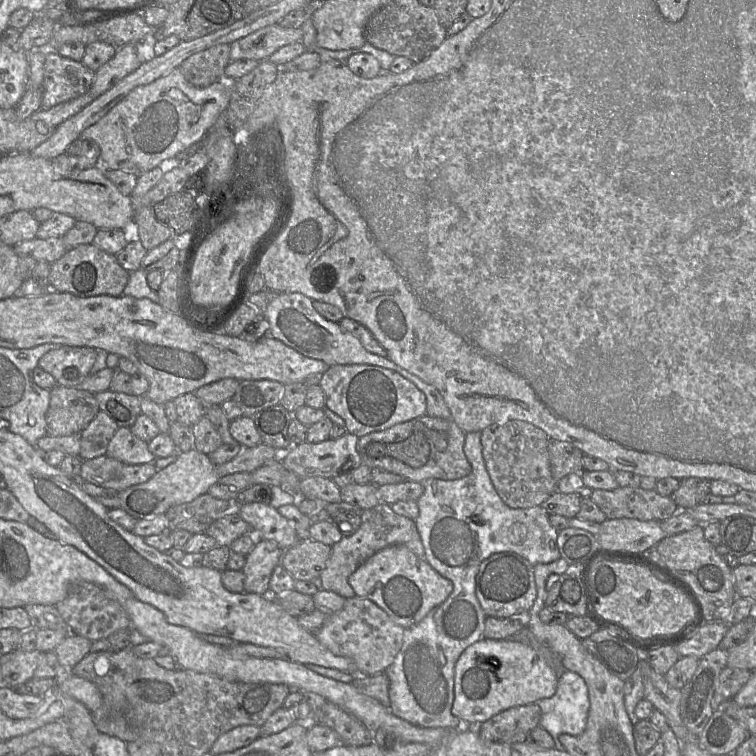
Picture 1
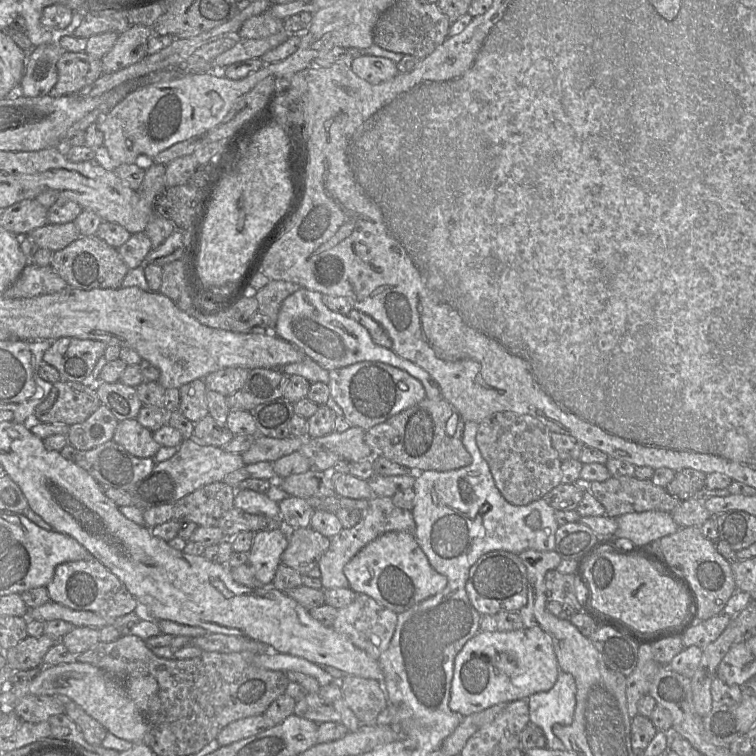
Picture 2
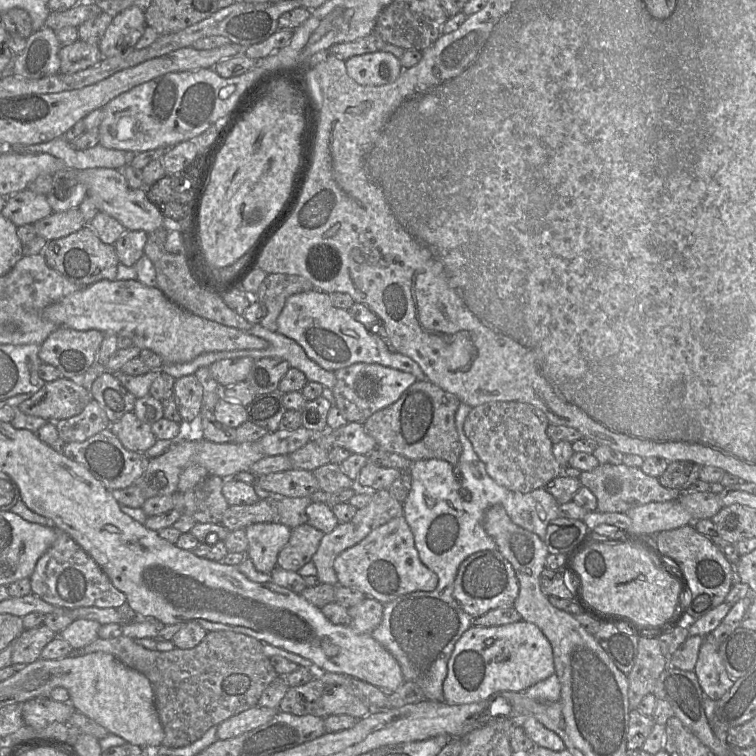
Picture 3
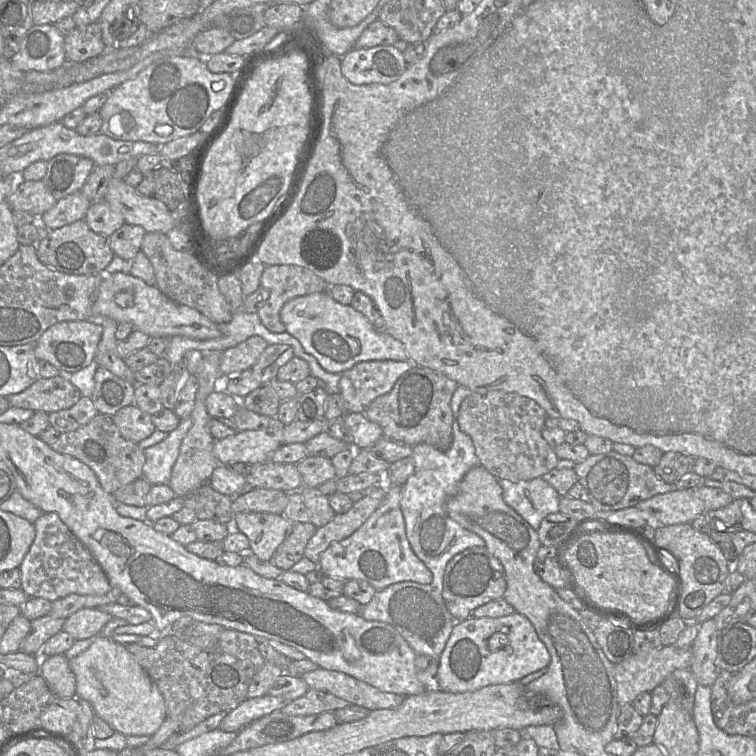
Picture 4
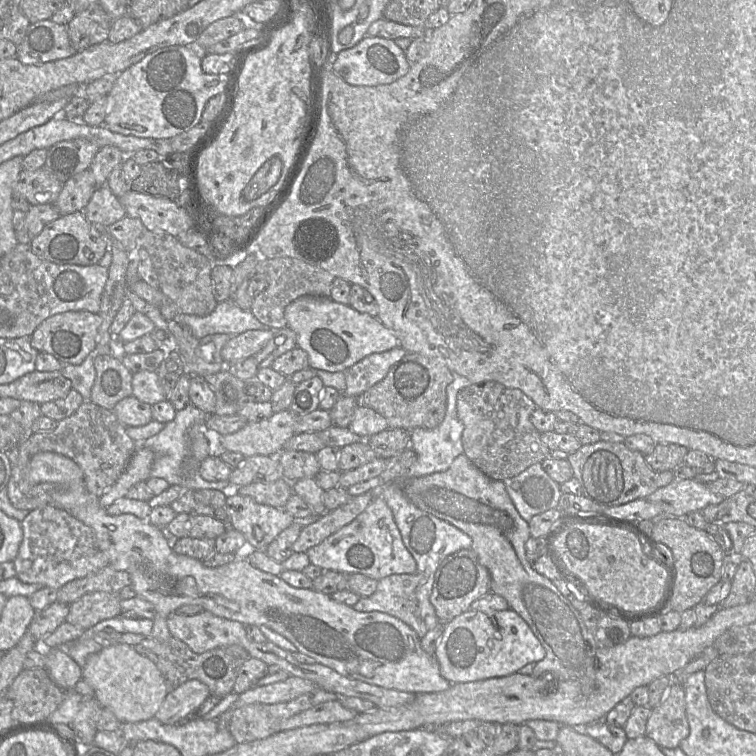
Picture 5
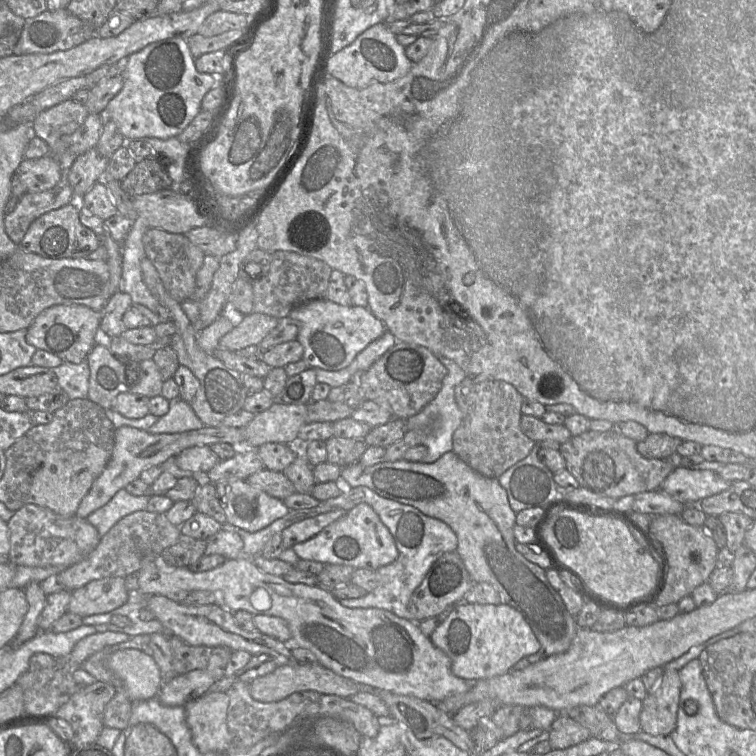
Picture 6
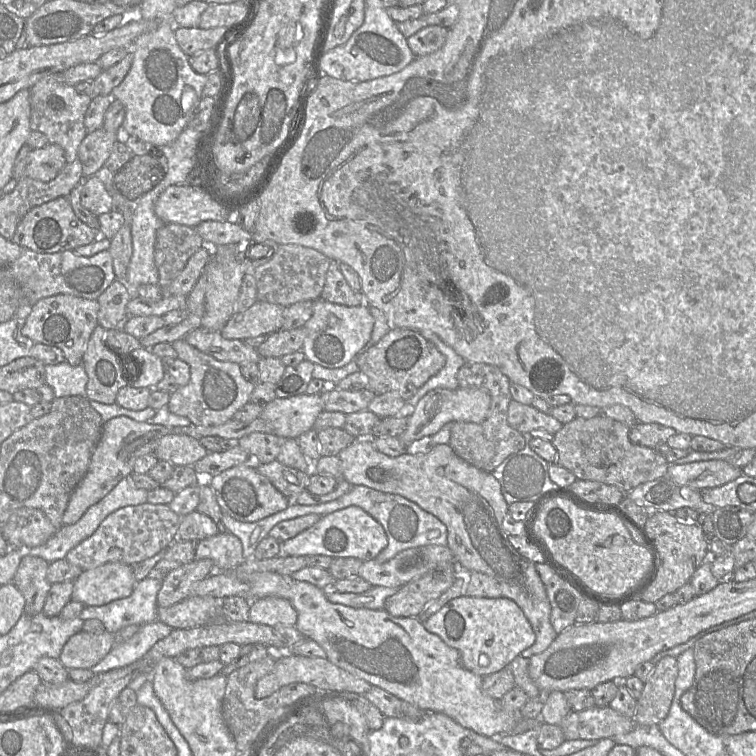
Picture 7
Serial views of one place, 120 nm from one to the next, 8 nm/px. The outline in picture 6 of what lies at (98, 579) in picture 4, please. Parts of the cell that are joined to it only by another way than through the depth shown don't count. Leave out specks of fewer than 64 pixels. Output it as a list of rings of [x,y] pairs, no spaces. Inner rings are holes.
[[[26,504],[7,522],[9,528],[9,561],[17,566],[70,567],[89,555],[99,544],[96,528],[86,519],[64,517],[47,507]]]

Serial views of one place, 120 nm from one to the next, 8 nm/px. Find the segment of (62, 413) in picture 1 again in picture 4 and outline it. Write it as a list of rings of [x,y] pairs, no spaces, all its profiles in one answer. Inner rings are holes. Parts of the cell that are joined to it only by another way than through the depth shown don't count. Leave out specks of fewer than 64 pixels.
[[[58,375],[52,378],[41,377],[24,391],[6,398],[13,407],[50,414],[72,407],[81,397],[76,386]]]

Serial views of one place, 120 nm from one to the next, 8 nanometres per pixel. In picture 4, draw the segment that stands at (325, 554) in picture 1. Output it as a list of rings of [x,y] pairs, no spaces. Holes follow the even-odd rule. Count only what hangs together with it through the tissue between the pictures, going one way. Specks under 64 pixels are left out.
[[[310,522],[296,523],[291,534],[280,544],[271,563],[282,571],[290,569],[304,557],[305,548],[317,527]]]

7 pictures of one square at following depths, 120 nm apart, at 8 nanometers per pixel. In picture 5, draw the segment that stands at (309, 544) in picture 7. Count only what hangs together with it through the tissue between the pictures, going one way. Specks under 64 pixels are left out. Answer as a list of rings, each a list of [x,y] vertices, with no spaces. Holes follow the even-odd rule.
[[[381,497],[374,498],[352,522],[308,549],[306,554],[311,564],[324,571],[363,574],[375,580],[393,574],[414,574],[417,570],[417,563],[403,543],[393,513]]]

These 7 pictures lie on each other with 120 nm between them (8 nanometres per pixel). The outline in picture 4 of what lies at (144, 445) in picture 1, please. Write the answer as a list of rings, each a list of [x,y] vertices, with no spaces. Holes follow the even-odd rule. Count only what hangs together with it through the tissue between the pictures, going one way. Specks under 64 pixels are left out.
[[[132,404],[121,408],[112,418],[122,437],[138,444],[156,430],[152,416]]]

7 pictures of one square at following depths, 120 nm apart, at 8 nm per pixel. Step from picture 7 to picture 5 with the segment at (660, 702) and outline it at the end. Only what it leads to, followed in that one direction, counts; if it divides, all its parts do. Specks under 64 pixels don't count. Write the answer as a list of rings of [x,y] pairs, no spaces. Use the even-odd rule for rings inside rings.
[[[674,680],[662,702],[651,709],[645,736],[660,747],[677,748],[689,732],[685,690],[679,681]]]

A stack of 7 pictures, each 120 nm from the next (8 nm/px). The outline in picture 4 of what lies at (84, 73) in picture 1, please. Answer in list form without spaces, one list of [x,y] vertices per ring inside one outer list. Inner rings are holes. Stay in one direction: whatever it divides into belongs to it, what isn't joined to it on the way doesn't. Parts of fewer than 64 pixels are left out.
[[[100,22],[76,26],[65,35],[64,49],[69,64],[83,63],[105,53]]]

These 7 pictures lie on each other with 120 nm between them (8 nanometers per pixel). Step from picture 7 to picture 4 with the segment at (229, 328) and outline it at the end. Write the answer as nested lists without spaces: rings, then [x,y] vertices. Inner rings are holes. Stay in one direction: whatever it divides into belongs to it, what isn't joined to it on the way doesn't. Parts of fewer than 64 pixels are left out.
[[[251,336],[240,344],[228,348],[222,354],[220,369],[223,375],[233,376],[251,369],[267,347],[260,336]]]

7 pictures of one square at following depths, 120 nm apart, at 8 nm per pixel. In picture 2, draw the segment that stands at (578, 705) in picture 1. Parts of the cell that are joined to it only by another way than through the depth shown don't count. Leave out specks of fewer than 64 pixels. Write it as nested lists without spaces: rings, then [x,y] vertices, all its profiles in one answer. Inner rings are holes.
[[[560,670],[555,685],[548,691],[538,692],[528,698],[530,723],[539,726],[546,737],[546,748],[566,750],[562,741],[553,733],[554,724],[570,725],[576,706],[574,676]]]

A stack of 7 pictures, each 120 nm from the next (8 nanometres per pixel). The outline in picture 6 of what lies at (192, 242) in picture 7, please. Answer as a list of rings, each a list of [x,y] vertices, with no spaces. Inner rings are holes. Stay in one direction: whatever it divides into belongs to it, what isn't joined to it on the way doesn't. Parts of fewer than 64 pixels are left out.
[[[149,228],[143,237],[146,256],[158,271],[167,292],[178,302],[189,300],[195,290],[197,272],[203,265],[205,253],[186,234],[170,233]]]

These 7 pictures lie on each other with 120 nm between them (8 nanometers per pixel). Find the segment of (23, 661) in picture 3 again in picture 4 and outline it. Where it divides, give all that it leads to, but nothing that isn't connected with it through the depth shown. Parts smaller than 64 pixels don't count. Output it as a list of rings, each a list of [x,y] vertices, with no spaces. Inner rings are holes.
[[[49,614],[30,622],[29,633],[21,643],[19,651],[39,656],[44,643],[62,630],[65,619],[53,617]]]

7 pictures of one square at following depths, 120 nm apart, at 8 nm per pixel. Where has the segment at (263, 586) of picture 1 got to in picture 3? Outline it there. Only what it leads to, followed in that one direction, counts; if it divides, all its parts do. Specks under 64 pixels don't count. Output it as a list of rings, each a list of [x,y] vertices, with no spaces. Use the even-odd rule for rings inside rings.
[[[273,521],[255,523],[244,530],[248,540],[247,557],[259,572],[271,574],[277,567],[278,554],[288,543],[292,529]]]

